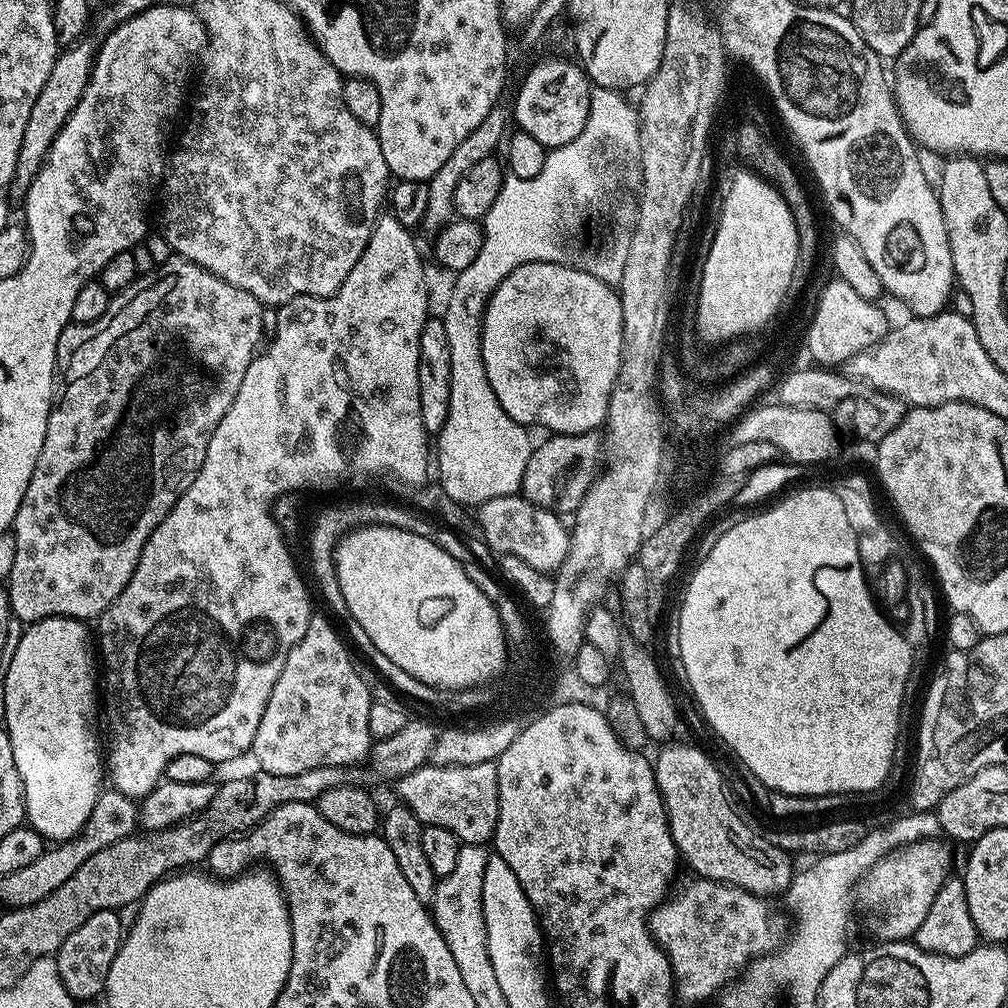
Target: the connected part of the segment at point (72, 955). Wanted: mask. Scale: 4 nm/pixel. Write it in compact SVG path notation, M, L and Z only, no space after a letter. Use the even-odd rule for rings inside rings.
M98 910L98 914L90 914L90 918L86 918L86 922L82 922L82 926L78 926L78 930L74 930L54 953L62 986L66 986L73 1001L92 1000L103 993L110 974L110 962L114 962L114 954L118 954L126 931L125 921L120 921L120 916L116 910Z

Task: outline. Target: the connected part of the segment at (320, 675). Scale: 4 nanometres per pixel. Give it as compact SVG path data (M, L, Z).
M313 615L311 622L306 626L306 634L296 643L294 650L290 650L290 654L286 658L286 666L282 666L282 674L278 674L278 682L274 682L274 686L270 690L270 702L266 702L266 710L262 710L262 722L258 722L258 731L254 733L254 742L250 749L250 756L256 759L255 767L261 772L270 774L302 774L302 770L314 770L318 766L338 766L351 769L352 764L363 765L367 761L374 743L368 725L369 703L366 685L355 672L354 658L348 653L347 646L340 641L335 626L324 616Z

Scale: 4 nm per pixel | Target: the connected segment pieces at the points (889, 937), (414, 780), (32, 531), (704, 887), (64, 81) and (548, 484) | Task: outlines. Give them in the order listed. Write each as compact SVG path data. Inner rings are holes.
M940 838L917 840L885 856L864 873L858 885L858 900L860 896L861 906L876 915L877 941L904 942L915 937L930 910L930 902L934 902L934 894L950 879L952 852L947 846Z
M429 762L403 777L403 784L403 803L424 826L442 826L465 844L487 845L495 837L498 822L498 774L495 763L478 762L474 766L439 768Z
M171 258L155 267L152 272L137 275L136 281L128 288L115 293L109 299L106 314L102 314L102 318L98 318L93 324L72 322L62 330L56 347L54 384L58 389L58 395L53 399L46 422L42 454L38 454L34 474L26 486L22 506L18 506L18 514L10 529L13 538L17 540L17 550L13 569L6 579L8 607L11 615L19 620L21 625L31 626L39 620L49 620L52 616L69 616L72 620L92 622L111 606L118 594L122 594L126 582L130 582L138 566L138 558L150 534L154 534L162 518L170 514L170 510L188 489L190 482L194 482L206 458L206 446L210 446L210 438L218 422L222 422L222 414L230 410L230 402L234 402L234 394L238 394L242 378L246 378L246 370L252 357L257 355L261 347L260 335L264 332L264 312L265 305L261 304L258 298L254 298L254 294L226 282L213 272L207 272L192 260Z
M691 878L685 884L677 883L674 891L665 896L664 901L652 909L648 918L648 928L652 931L660 949L668 956L672 967L674 996L684 1004L700 1004L703 1000L715 997L729 984L740 979L745 968L760 956L776 951L786 936L784 924L778 917L772 916L768 909L769 901L755 896L741 888L723 884L717 880Z
M77 42L65 47L57 55L54 70L50 70L50 78L46 78L46 86L42 86L42 94L38 94L38 102L34 102L34 110L30 110L30 122L26 122L26 134L22 134L22 146L18 150L16 176L11 182L11 191L20 192L19 194L27 193L33 178L46 163L56 136L64 128L72 111L80 105L94 63L94 48L84 43Z
M599 431L583 432L577 436L561 436L552 434L535 445L530 454L530 462L526 462L526 472L522 474L520 482L520 492L524 499L531 504L538 505L557 514L575 513L577 506L582 502L586 490L595 482L596 477L602 467L602 436Z

